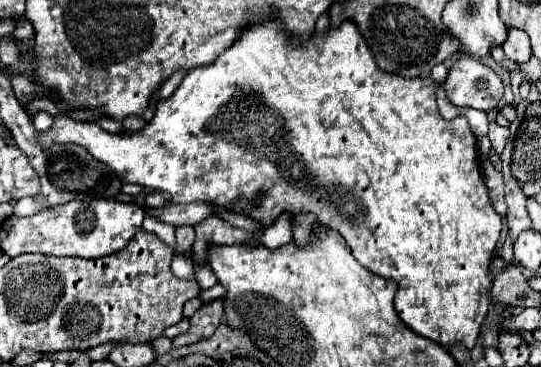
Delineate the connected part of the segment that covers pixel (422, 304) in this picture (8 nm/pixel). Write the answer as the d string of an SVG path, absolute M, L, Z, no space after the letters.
M265 16L263 20L257 20L253 24L247 24L241 28L237 40L227 48L221 56L217 56L215 62L209 66L197 66L187 72L181 86L173 92L171 98L159 100L153 118L137 132L129 134L111 134L103 130L97 122L81 122L73 120L71 116L55 116L53 126L45 132L35 132L37 144L43 152L49 152L49 146L55 144L77 144L85 148L95 160L101 160L107 164L113 174L127 184L143 186L145 190L155 190L161 194L167 194L175 204L189 204L189 202L215 202L219 206L227 206L235 202L239 196L251 198L255 192L265 192L265 200L257 204L255 210L249 212L253 220L263 222L265 226L273 224L273 220L281 212L313 212L317 214L321 224L327 224L331 230L337 230L351 248L355 260L371 270L373 274L381 278L391 278L397 282L399 290L395 294L395 310L399 318L419 336L425 336L433 342L439 342L443 346L463 342L469 350L477 344L479 330L483 324L483 314L489 310L489 296L487 290L491 286L489 276L489 258L495 250L495 244L499 240L501 232L501 216L491 206L487 186L481 178L481 162L477 154L477 138L471 132L471 126L465 116L455 116L453 120L445 120L437 110L437 90L439 84L435 84L433 78L403 78L403 76L389 76L389 72L381 72L377 68L377 62L373 60L373 54L369 52L369 46L365 44L361 32L357 32L357 26L353 20L345 20L345 24L337 28L329 28L325 34L313 34L309 40L303 40L301 46L293 44L291 32L285 30L285 24L279 16Z

